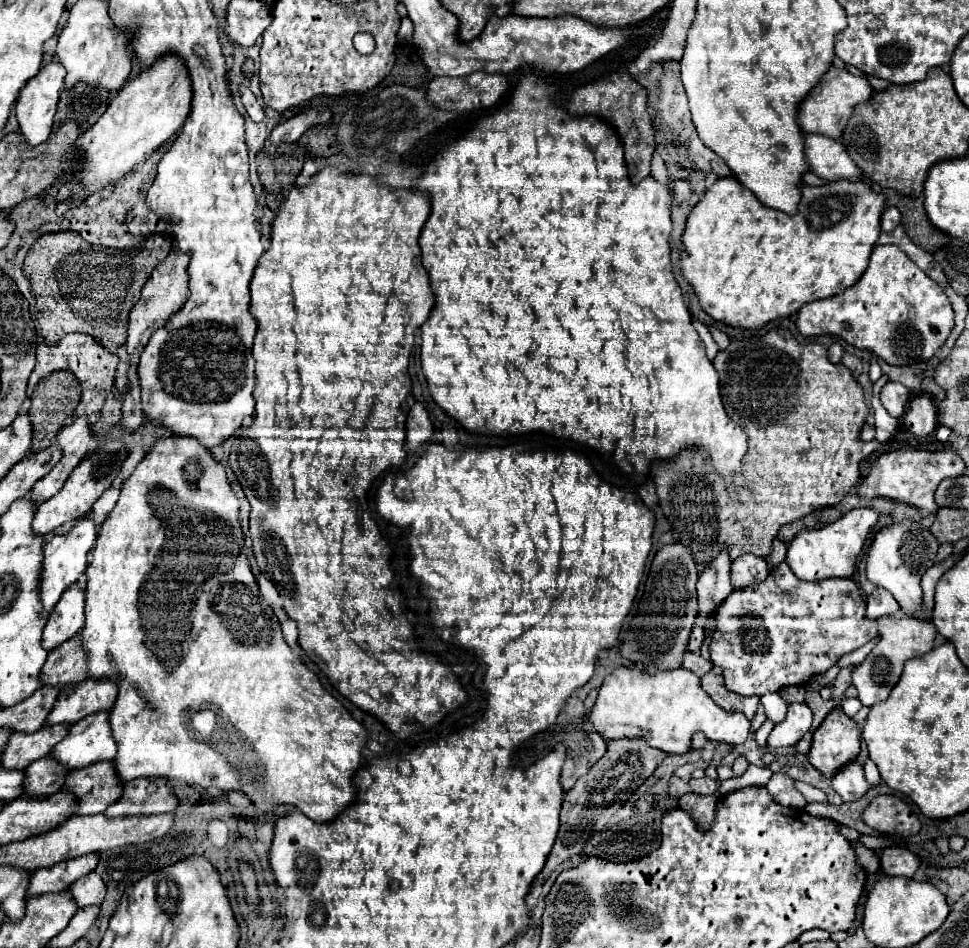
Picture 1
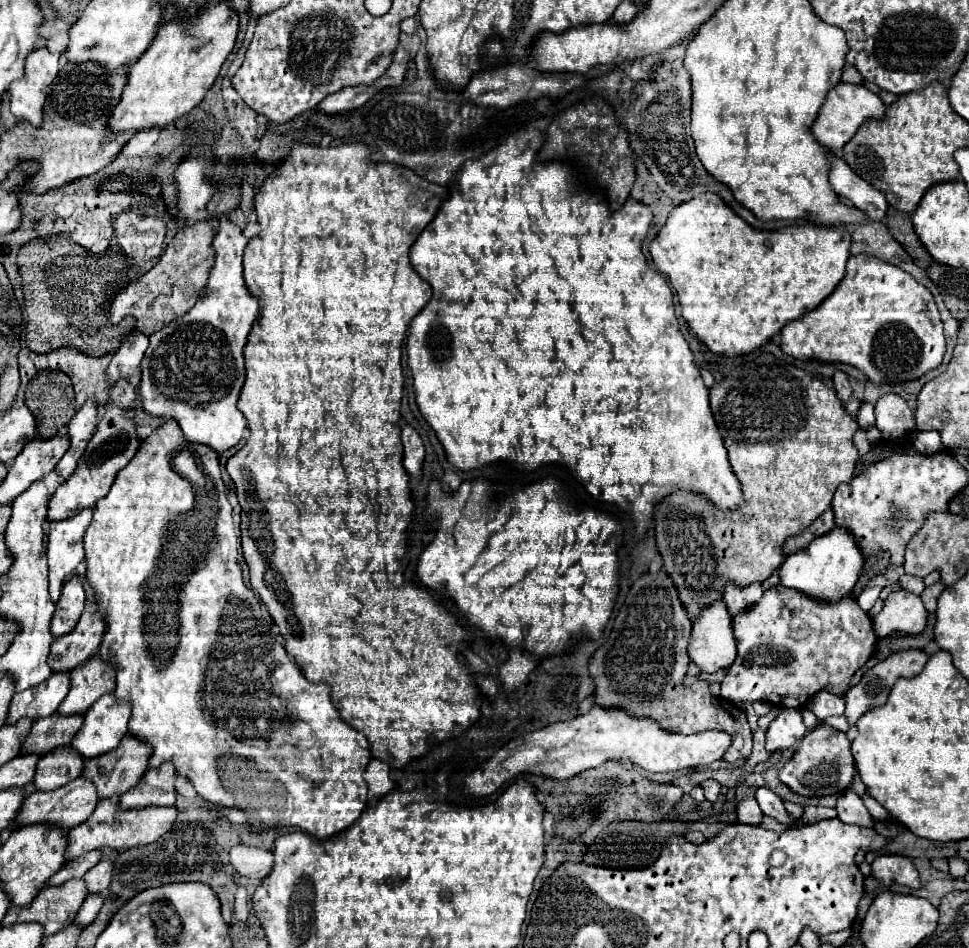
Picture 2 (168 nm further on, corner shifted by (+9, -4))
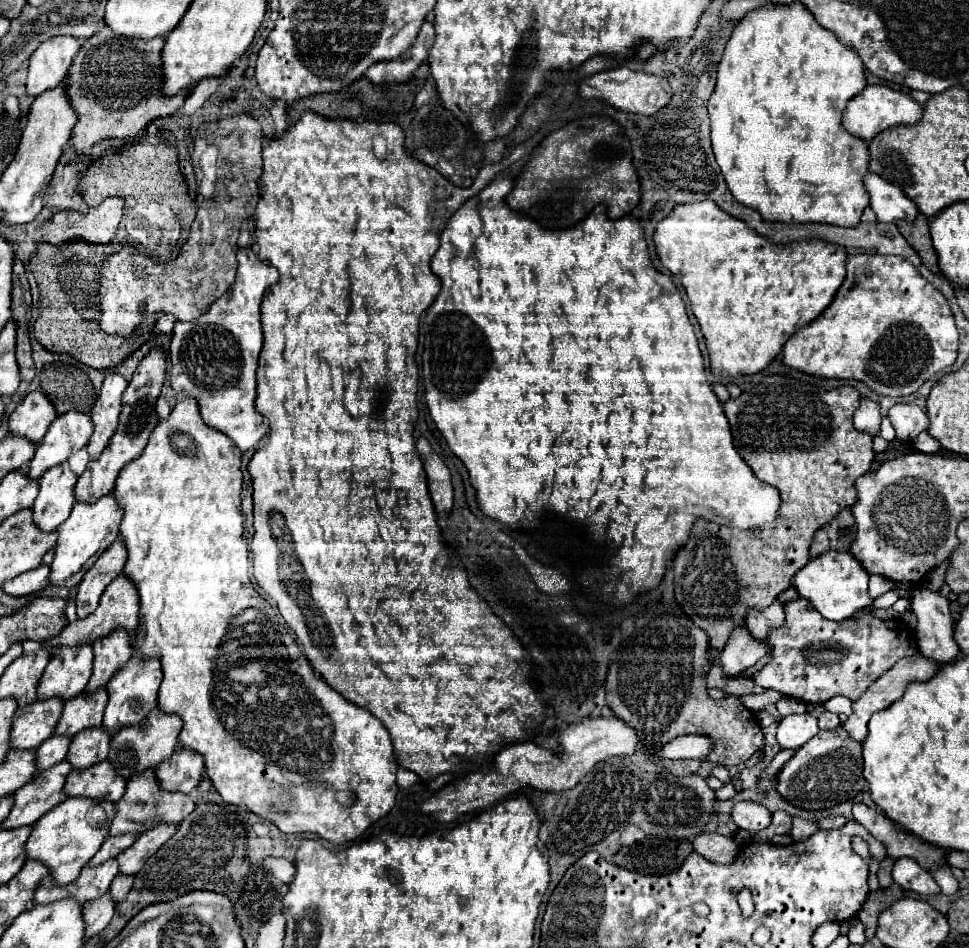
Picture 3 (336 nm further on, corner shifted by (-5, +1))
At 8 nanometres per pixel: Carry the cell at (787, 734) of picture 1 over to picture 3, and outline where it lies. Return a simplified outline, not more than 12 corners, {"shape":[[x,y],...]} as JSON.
{"shape":[[791,714],[779,722],[777,742],[797,750],[817,732],[815,716]]}

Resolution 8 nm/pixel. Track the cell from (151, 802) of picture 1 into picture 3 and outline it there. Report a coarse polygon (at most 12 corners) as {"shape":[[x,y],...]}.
{"shape":[[187,748],[155,770],[159,788],[189,794],[203,756]]}

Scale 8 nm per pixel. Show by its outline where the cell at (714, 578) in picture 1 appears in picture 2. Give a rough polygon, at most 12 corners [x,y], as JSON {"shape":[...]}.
{"shape":[[723,601],[695,619],[689,657],[703,673],[735,661]]}

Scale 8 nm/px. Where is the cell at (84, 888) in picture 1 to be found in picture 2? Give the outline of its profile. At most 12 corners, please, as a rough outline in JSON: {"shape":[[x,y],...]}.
{"shape":[[117,853],[105,855],[83,879],[89,893],[109,889]]}

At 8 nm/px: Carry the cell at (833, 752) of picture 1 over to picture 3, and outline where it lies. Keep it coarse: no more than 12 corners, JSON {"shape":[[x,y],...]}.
{"shape":[[819,730],[779,772],[779,794],[823,810],[867,786],[861,742]]}

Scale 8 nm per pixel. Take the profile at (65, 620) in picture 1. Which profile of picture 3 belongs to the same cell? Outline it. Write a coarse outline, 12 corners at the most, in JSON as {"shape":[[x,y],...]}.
{"shape":[[117,538],[77,586],[77,618],[87,618],[121,574],[127,550]]}

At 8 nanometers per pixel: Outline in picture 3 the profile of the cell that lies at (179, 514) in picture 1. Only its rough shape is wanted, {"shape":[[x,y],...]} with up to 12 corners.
{"shape":[[193,398],[113,488],[131,648],[227,804],[333,844],[383,724],[249,578],[241,450]]}

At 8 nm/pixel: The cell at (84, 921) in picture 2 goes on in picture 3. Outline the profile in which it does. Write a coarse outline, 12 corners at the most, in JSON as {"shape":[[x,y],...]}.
{"shape":[[117,874],[107,894],[115,902],[127,896],[133,876]]}

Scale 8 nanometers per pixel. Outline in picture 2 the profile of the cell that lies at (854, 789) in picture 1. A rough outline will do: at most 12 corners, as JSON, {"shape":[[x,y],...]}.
{"shape":[[851,789],[837,799],[843,823],[875,827],[873,817]]}

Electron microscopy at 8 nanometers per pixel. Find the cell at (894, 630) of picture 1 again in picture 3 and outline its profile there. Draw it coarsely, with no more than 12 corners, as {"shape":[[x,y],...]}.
{"shape":[[919,654],[899,660],[857,702],[843,728],[863,742],[871,714],[899,700],[909,682],[939,664]]}

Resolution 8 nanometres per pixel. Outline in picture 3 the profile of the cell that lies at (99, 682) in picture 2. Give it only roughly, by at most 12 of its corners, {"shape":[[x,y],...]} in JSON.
{"shape":[[115,630],[93,644],[87,694],[103,688],[131,658],[131,640]]}

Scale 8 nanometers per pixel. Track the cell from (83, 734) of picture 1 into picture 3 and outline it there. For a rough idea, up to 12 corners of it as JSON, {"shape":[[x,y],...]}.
{"shape":[[129,664],[107,684],[101,728],[113,736],[157,706],[161,664]]}

